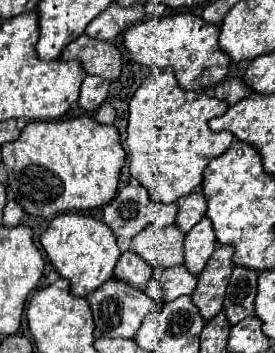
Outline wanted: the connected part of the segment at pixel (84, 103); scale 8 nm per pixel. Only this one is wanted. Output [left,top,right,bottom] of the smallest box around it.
[78,76,108,112]

